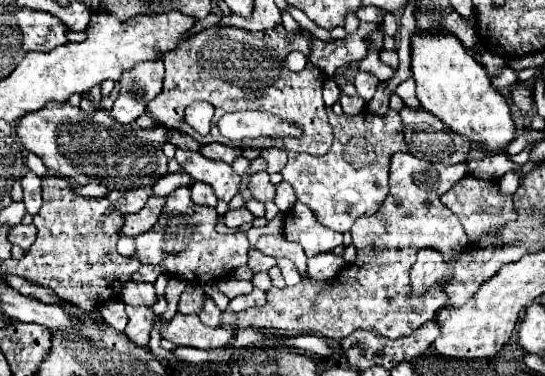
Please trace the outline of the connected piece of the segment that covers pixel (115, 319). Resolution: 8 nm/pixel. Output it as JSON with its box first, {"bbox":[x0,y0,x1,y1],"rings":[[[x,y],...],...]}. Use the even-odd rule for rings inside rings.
{"bbox":[98,297,128,331],"rings":[[[116,297],[112,301],[106,301],[98,311],[110,327],[114,327],[118,331],[124,331],[126,323],[128,323],[128,317],[126,317],[126,311],[124,311],[124,301],[120,297]]]}

